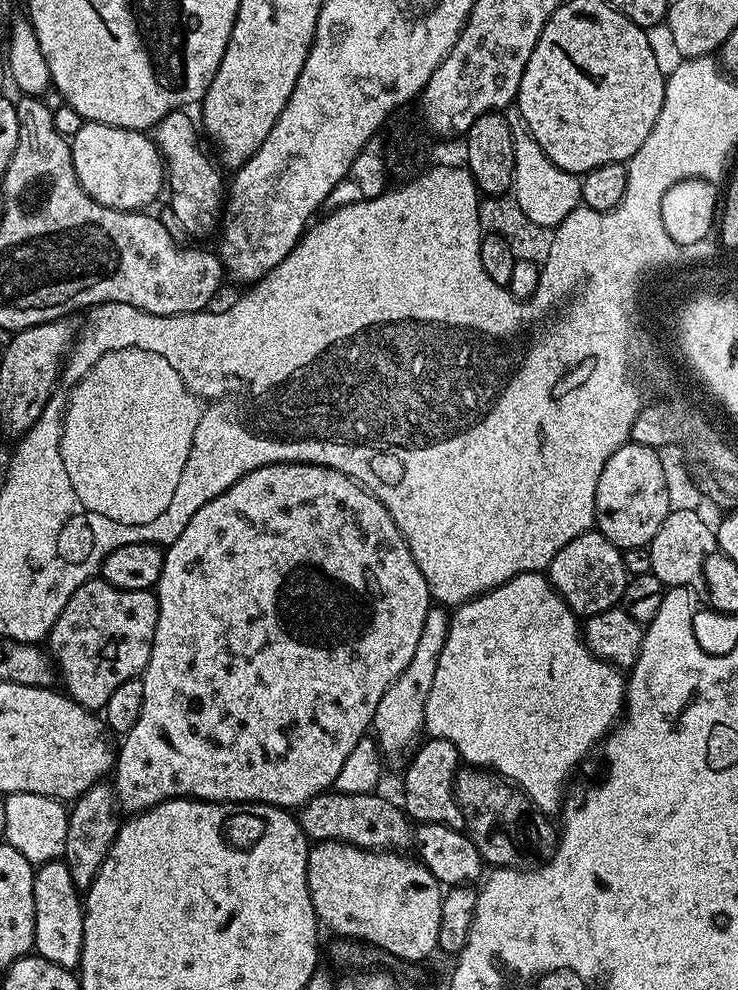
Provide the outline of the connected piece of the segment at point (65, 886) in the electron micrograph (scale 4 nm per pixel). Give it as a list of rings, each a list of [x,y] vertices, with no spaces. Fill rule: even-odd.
[[[63,859],[46,861],[34,871],[34,952],[35,955],[69,970],[80,968],[84,945],[84,905],[81,893],[70,878]]]

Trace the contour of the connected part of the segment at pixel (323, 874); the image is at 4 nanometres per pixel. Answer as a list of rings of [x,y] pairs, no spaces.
[[[321,840],[319,842],[313,843],[308,850],[308,889],[310,890],[310,898],[312,899],[312,905],[314,906],[314,910],[316,911],[316,918],[317,921],[321,925],[324,924],[326,927],[329,928],[330,931],[336,932],[332,933],[335,934],[337,937],[340,938],[347,938],[350,940],[363,940],[366,944],[373,944],[375,948],[381,948],[382,950],[386,950],[390,954],[394,954],[400,960],[407,960],[409,962],[424,962],[424,959],[427,958],[431,952],[435,953],[437,951],[436,943],[438,942],[438,918],[442,918],[442,885],[439,881],[436,880],[434,874],[427,869],[426,865],[422,864],[419,859],[411,858],[408,856],[404,856],[408,854],[401,854],[399,851],[396,850],[369,850],[366,848],[359,848],[358,846],[354,846],[353,844],[344,844],[341,840]]]

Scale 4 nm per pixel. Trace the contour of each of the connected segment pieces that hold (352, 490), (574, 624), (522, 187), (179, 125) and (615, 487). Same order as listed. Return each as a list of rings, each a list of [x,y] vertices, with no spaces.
[[[267,464],[258,470],[246,473],[242,478],[238,478],[238,482],[234,482],[234,486],[218,494],[218,498],[206,502],[206,506],[202,506],[202,510],[198,510],[198,514],[194,514],[194,518],[186,522],[186,530],[182,530],[182,534],[178,534],[178,538],[167,545],[162,562],[162,574],[158,578],[154,591],[158,602],[158,626],[154,630],[154,646],[150,650],[150,662],[142,673],[144,682],[142,714],[138,716],[138,722],[134,722],[132,729],[123,733],[121,740],[124,741],[121,744],[119,741],[114,765],[116,802],[121,813],[128,812],[124,814],[139,814],[148,808],[153,808],[156,804],[161,804],[164,800],[181,798],[207,800],[210,804],[272,804],[275,808],[296,810],[307,804],[310,798],[329,791],[354,746],[357,746],[360,739],[369,735],[374,710],[378,710],[378,702],[382,702],[382,694],[386,694],[388,687],[409,665],[414,650],[417,649],[418,638],[422,635],[422,626],[425,625],[427,612],[434,604],[432,595],[428,593],[426,578],[422,578],[422,570],[418,570],[418,562],[414,562],[414,554],[410,554],[410,546],[404,541],[404,536],[398,530],[394,518],[390,518],[386,506],[382,506],[378,498],[374,498],[362,485],[357,484],[346,474],[321,464]]]
[[[523,572],[502,582],[502,586],[491,588],[490,591],[466,601],[451,613],[445,645],[442,646],[441,654],[438,655],[437,669],[434,671],[434,686],[430,686],[430,694],[426,694],[423,731],[428,732],[429,737],[437,740],[454,742],[461,761],[465,765],[491,770],[497,776],[503,776],[509,784],[519,788],[531,800],[534,807],[540,809],[541,812],[545,814],[559,813],[566,789],[569,787],[569,785],[567,786],[568,775],[591,754],[592,747],[595,744],[597,747],[621,719],[624,711],[625,687],[625,673],[615,664],[610,664],[607,660],[599,660],[585,646],[578,617],[570,610],[570,606],[566,606],[564,599],[556,593],[547,575],[544,572]]]
[[[523,123],[512,124],[514,144],[514,174],[512,197],[532,222],[546,228],[555,228],[581,203],[581,179],[571,172],[554,166]]]
[[[180,109],[164,115],[154,129],[154,139],[157,148],[160,149],[161,159],[165,163],[166,186],[168,191],[170,190],[171,192],[170,208],[172,214],[184,231],[194,236],[202,236],[211,229],[213,231],[219,225],[223,205],[226,200],[226,182],[222,180],[222,176],[218,172],[219,167],[214,162],[213,165],[200,150],[200,142],[198,140],[200,132],[197,123],[195,126],[189,114],[189,111]]]
[[[623,444],[602,466],[596,487],[595,527],[615,548],[647,548],[669,511],[665,475],[656,449]]]

